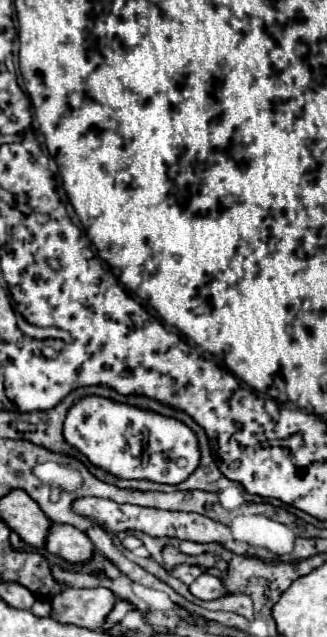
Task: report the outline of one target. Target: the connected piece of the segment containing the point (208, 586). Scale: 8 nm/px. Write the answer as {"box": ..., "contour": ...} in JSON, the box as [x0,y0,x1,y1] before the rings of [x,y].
{"box":[189,573,225,601],"contour":[[[209,573],[199,575],[199,577],[189,585],[189,591],[191,591],[197,599],[205,599],[205,601],[219,599],[219,597],[225,595],[225,587],[223,587],[221,579],[217,579],[215,575],[209,575]]]}

